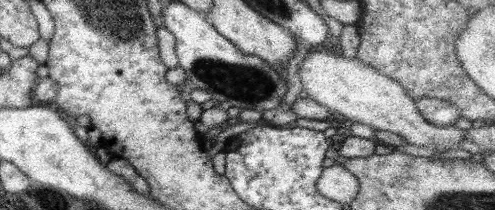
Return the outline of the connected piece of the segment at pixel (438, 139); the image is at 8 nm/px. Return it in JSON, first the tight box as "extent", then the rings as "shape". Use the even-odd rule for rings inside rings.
{"extent":[298,49,466,157],"shape":[[[309,49],[299,65],[298,77],[306,96],[317,104],[341,114],[347,120],[365,124],[373,128],[372,130],[387,130],[397,134],[406,144],[436,148],[433,157],[443,157],[446,149],[457,148],[458,142],[466,138],[465,129],[453,125],[436,127],[425,122],[416,109],[415,101],[407,96],[401,85],[379,74],[371,66],[359,62],[355,57],[345,58]]]}

